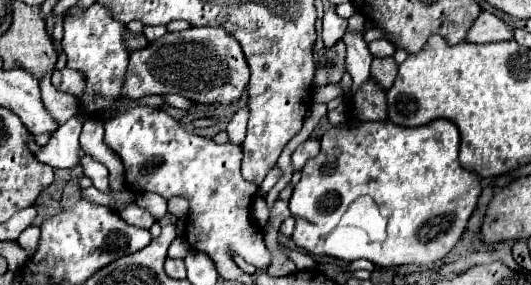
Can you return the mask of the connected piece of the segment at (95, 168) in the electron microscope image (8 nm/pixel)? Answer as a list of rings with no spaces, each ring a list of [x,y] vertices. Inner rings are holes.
[[[84,156],[84,158],[80,158],[80,160],[82,160],[84,174],[86,174],[88,178],[92,178],[94,188],[98,188],[100,192],[106,192],[106,190],[108,190],[108,170],[106,170],[100,162],[96,162],[94,158],[90,158],[90,156]]]

